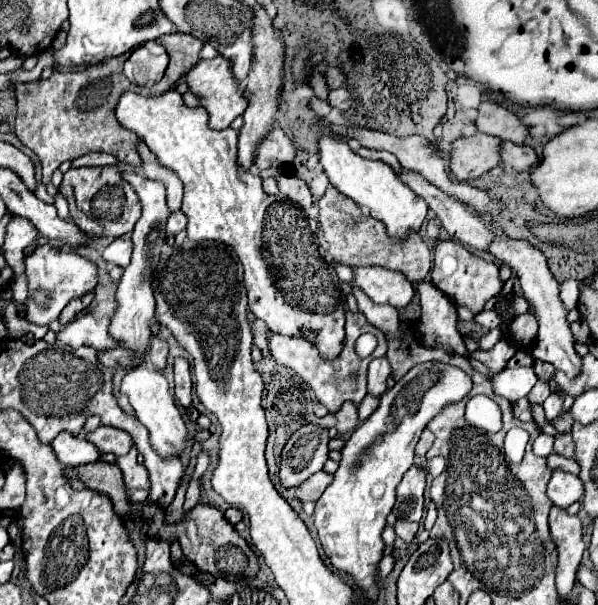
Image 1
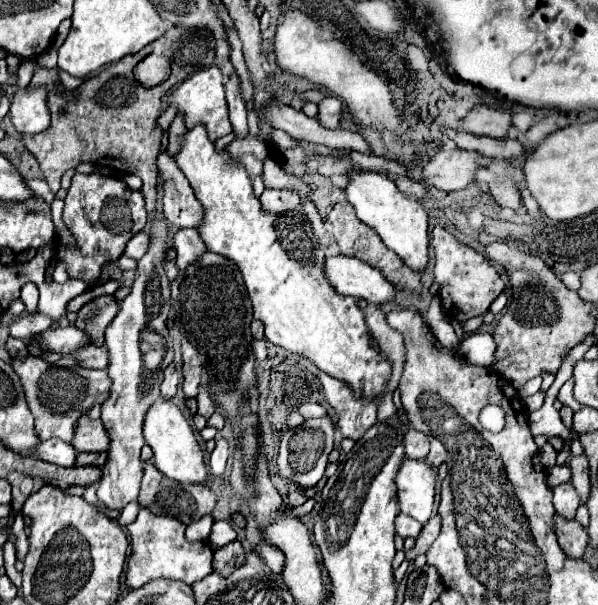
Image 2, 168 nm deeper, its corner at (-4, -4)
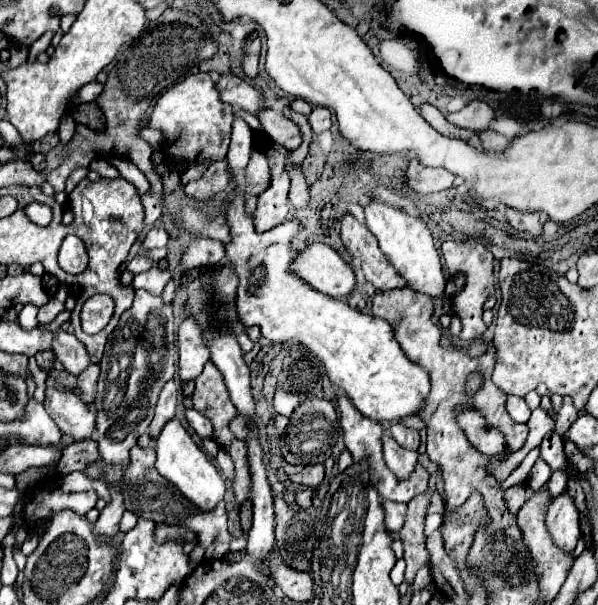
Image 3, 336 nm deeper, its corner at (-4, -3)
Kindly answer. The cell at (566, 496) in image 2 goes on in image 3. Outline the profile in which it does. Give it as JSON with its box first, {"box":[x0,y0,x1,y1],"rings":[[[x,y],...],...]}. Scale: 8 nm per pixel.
{"box":[546,493,580,555],"rings":[[[568,493],[558,495],[546,513],[546,525],[548,533],[556,547],[560,547],[564,553],[572,555],[578,537],[580,537],[580,525],[578,525],[578,509]]]}

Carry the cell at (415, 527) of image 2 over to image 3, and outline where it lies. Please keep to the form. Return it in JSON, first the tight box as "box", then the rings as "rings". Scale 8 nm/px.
{"box":[382,501,406,533],"rings":[[[384,501],[382,509],[384,509],[384,525],[386,525],[386,529],[398,533],[400,527],[404,525],[406,505],[404,503],[396,503],[396,501]]]}

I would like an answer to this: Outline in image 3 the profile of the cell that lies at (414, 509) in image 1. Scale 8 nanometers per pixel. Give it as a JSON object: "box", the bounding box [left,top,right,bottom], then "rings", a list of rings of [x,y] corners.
{"box":[382,431,418,479],"rings":[[[388,431],[382,433],[382,447],[384,447],[384,461],[390,467],[390,471],[400,479],[408,477],[418,463],[418,453],[400,447],[392,437],[388,437]]]}

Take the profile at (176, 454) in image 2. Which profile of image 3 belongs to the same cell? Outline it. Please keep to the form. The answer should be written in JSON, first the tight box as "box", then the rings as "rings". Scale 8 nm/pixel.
{"box":[156,419,226,513],"rings":[[[172,419],[170,423],[166,423],[162,433],[158,435],[156,453],[158,453],[156,469],[160,471],[160,475],[164,475],[168,481],[172,481],[172,485],[176,485],[180,489],[180,493],[192,505],[196,505],[202,513],[212,511],[224,499],[224,491],[226,491],[224,479],[220,479],[216,467],[196,447],[196,443],[192,441],[190,433],[182,427],[182,423],[178,419]]]}

